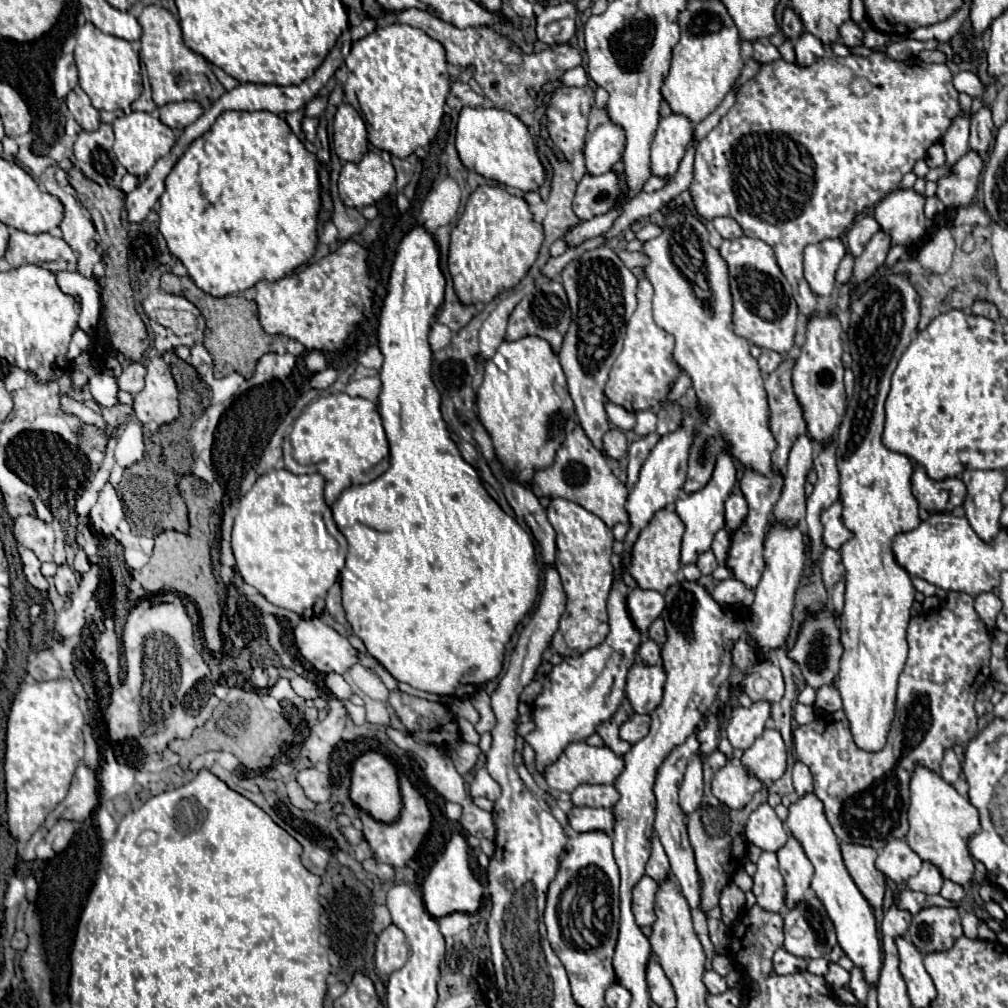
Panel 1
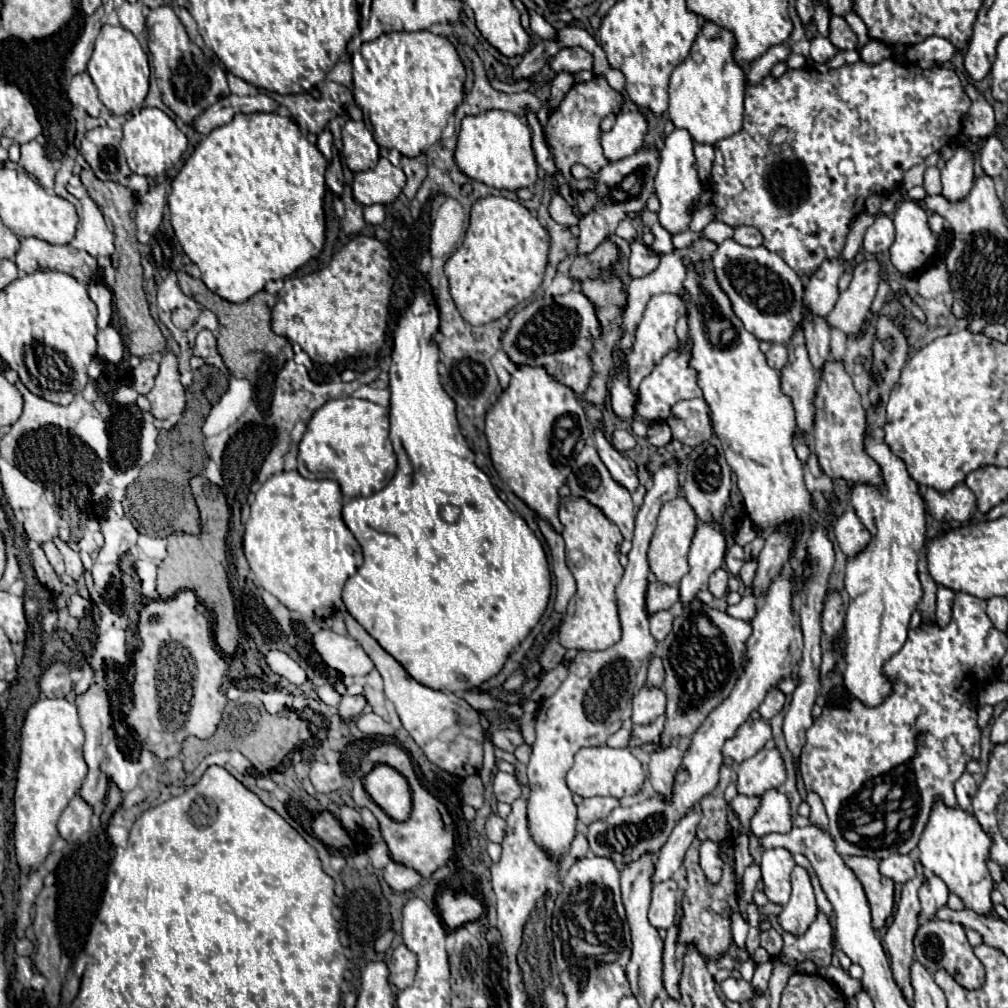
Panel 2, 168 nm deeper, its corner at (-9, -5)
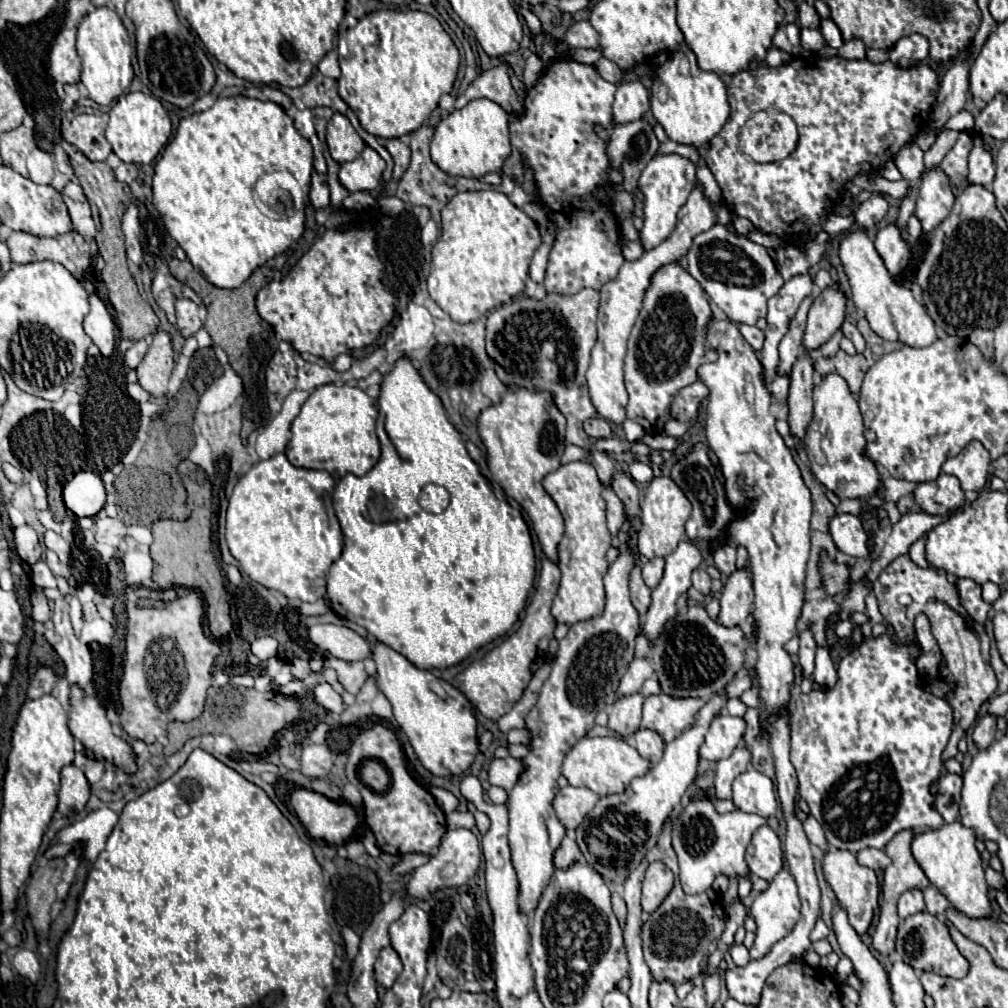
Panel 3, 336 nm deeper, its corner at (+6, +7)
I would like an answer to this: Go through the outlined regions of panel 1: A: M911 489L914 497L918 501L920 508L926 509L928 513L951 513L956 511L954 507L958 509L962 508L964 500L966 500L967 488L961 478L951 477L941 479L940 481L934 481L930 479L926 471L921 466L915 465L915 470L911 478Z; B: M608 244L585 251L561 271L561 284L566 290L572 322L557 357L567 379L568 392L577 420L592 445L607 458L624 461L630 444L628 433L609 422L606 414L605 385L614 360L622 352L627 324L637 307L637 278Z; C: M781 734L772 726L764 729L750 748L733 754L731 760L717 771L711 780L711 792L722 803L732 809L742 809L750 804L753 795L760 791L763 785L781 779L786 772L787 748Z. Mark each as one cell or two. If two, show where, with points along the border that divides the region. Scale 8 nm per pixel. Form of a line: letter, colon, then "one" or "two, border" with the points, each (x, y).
A: one
B: two, border (612, 425), (602, 437), (602, 446), (605, 453)
C: two, border (739, 755), (738, 760), (742, 767), (763, 784)

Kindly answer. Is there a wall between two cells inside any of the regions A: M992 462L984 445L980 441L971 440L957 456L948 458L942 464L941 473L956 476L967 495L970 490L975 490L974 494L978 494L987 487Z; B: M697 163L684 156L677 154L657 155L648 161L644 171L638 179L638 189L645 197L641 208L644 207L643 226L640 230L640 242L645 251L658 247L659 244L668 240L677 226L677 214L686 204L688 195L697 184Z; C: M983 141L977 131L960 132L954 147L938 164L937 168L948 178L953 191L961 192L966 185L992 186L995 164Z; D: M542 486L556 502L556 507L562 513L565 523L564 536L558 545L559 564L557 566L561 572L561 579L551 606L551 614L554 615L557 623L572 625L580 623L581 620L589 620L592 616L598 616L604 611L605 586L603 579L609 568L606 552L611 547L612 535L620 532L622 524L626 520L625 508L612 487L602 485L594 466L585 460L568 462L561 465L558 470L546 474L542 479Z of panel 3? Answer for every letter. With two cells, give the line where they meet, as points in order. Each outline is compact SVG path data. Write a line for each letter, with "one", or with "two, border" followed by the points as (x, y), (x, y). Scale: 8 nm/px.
A: one
B: one
C: two, border (979, 135), (974, 139), (967, 157), (967, 184)
D: two, border (603, 485), (601, 496), (606, 504), (606, 527), (611, 535)

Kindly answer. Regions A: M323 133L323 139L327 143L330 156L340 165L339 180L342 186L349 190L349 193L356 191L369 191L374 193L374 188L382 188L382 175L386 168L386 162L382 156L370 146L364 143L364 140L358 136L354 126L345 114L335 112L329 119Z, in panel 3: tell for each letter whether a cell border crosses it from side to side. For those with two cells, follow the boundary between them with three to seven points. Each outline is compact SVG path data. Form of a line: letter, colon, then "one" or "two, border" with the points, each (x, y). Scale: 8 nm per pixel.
A: two, border (366, 144), (354, 159), (341, 164)

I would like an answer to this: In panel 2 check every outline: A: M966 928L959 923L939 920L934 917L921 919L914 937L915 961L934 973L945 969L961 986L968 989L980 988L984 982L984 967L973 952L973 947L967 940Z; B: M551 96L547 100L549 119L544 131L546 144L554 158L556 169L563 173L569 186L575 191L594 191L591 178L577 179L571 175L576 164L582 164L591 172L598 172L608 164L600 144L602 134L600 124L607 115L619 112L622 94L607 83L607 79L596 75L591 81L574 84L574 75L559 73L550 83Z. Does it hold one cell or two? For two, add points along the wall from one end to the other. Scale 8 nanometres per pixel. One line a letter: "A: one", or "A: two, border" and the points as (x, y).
A: one
B: two, border (574, 84), (562, 97), (550, 115)

